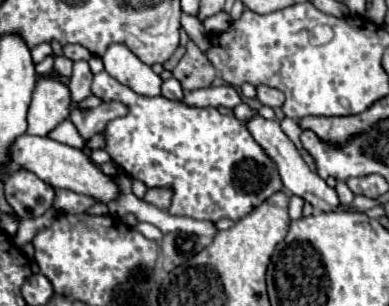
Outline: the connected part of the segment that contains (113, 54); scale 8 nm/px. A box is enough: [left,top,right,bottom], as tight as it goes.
[102,44,162,96]

